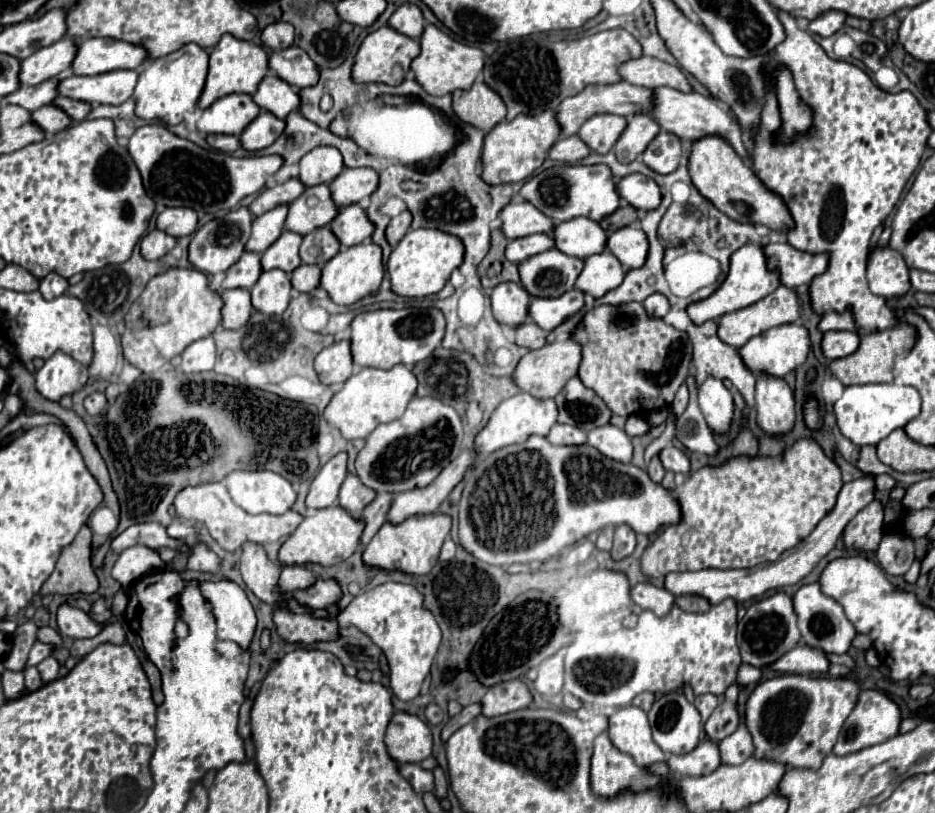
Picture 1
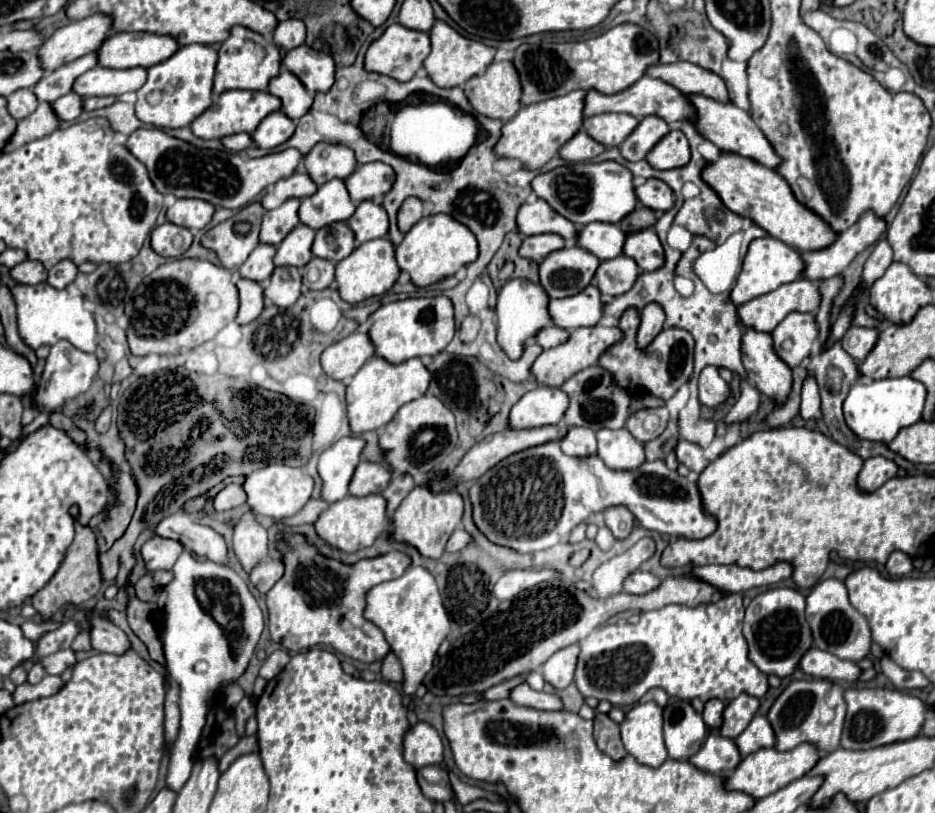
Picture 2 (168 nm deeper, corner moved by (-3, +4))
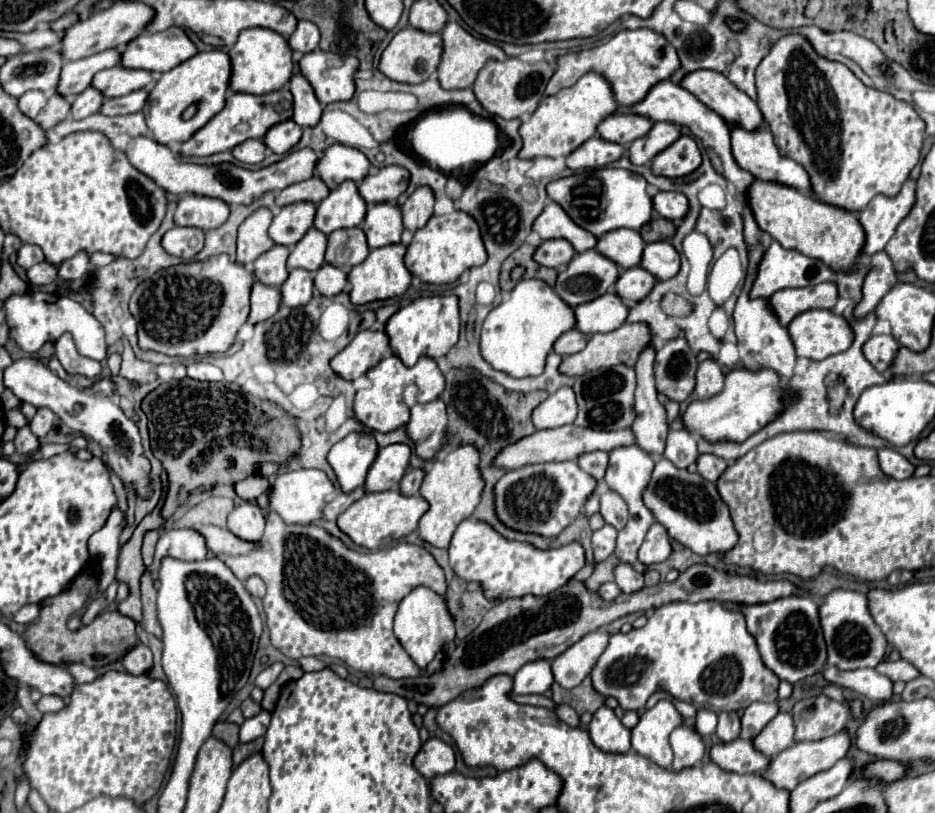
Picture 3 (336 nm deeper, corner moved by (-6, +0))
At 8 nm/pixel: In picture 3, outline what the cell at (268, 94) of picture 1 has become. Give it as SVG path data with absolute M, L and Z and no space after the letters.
M293 75L289 81L293 93L293 121L301 127L315 127L323 115L323 107L315 97L311 83L303 75Z

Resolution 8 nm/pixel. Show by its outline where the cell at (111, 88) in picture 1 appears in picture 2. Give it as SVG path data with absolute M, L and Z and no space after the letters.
M96 65L94 69L82 73L74 81L74 93L82 97L102 97L112 95L120 97L128 91L138 91L146 83L146 69L134 67L134 69L106 69Z

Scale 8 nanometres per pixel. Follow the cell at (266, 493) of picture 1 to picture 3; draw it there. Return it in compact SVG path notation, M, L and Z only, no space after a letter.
M291 469L277 475L269 489L269 511L279 513L285 523L313 523L323 517L327 495L333 493L333 483L325 471L319 469Z

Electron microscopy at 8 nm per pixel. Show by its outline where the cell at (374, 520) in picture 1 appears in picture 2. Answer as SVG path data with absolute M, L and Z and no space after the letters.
M392 477L390 485L384 489L382 497L386 499L386 513L392 515L394 509L400 505L400 501L414 489L414 481L412 477Z

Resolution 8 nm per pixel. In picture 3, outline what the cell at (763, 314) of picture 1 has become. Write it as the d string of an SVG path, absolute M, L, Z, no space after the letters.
M819 283L801 289L781 289L771 295L771 305L777 309L783 325L789 325L793 317L809 309L833 309L839 299L835 283Z

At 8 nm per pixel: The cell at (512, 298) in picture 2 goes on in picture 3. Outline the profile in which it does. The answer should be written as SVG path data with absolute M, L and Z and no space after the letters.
M523 279L511 291L509 299L491 309L481 327L481 357L497 371L511 377L537 377L545 369L547 355L553 343L577 323L573 307L569 307L555 291L541 279Z

